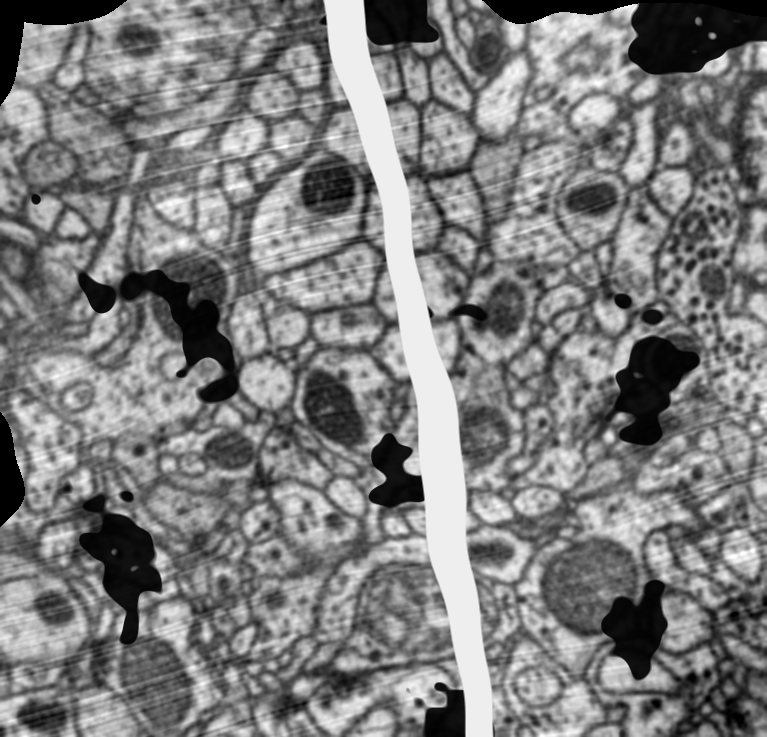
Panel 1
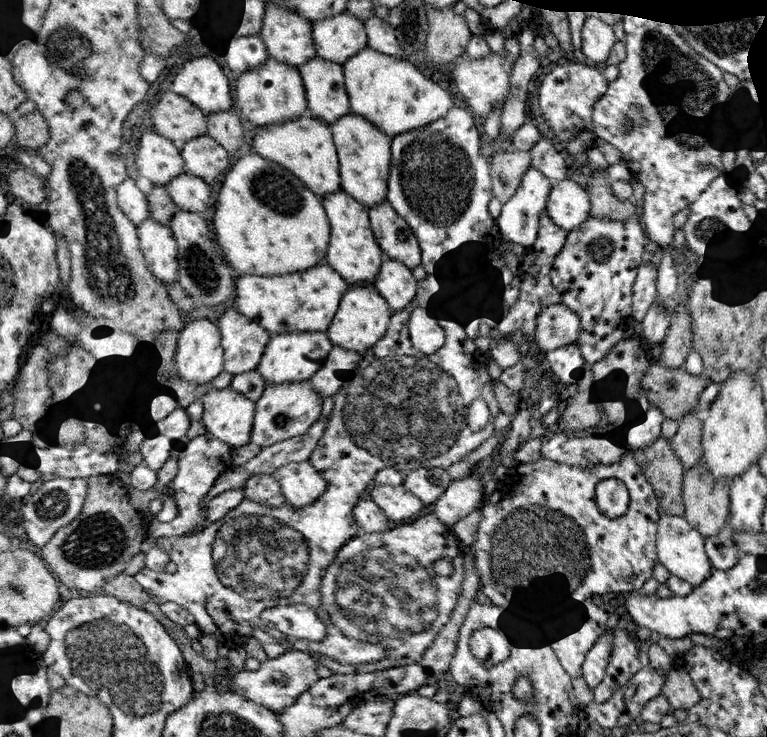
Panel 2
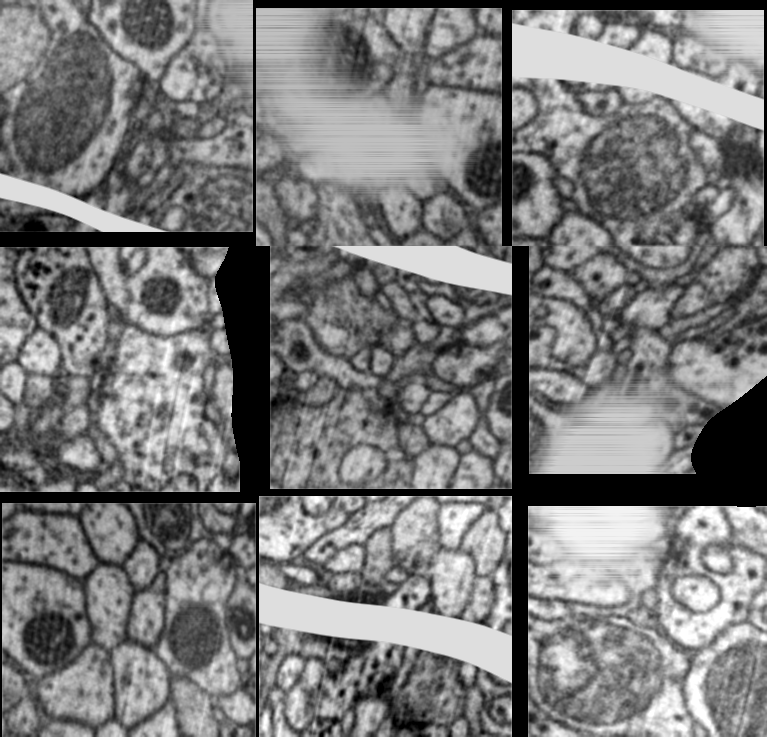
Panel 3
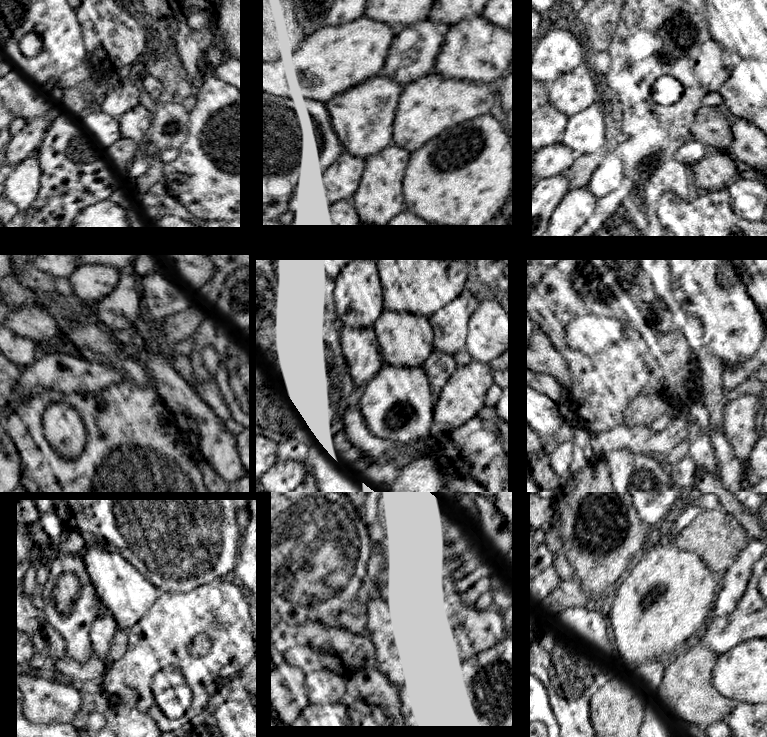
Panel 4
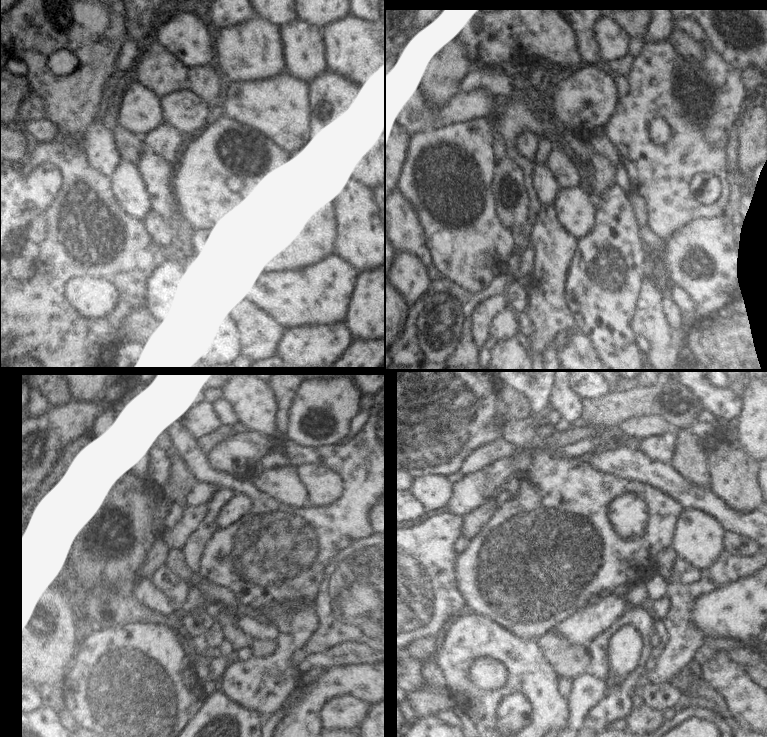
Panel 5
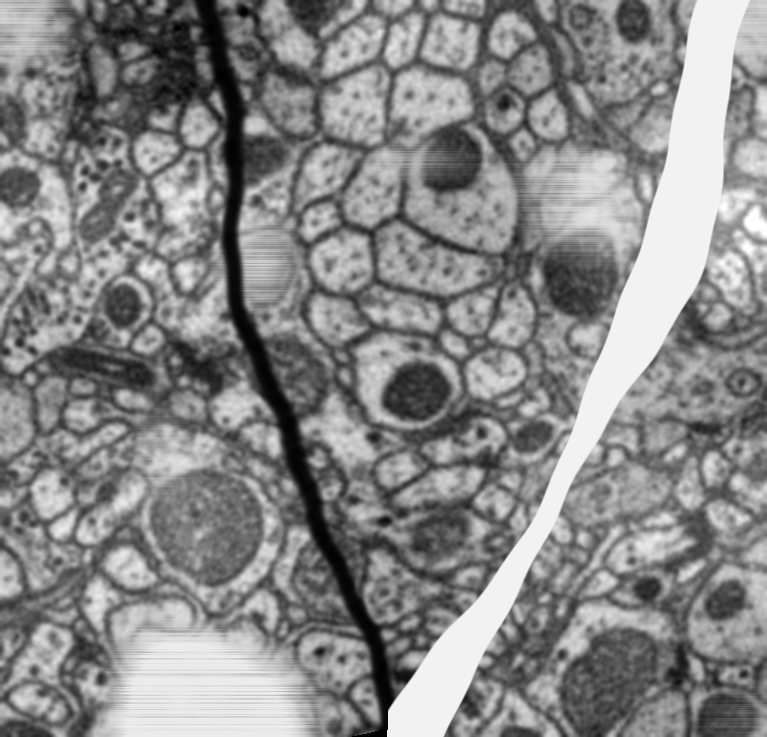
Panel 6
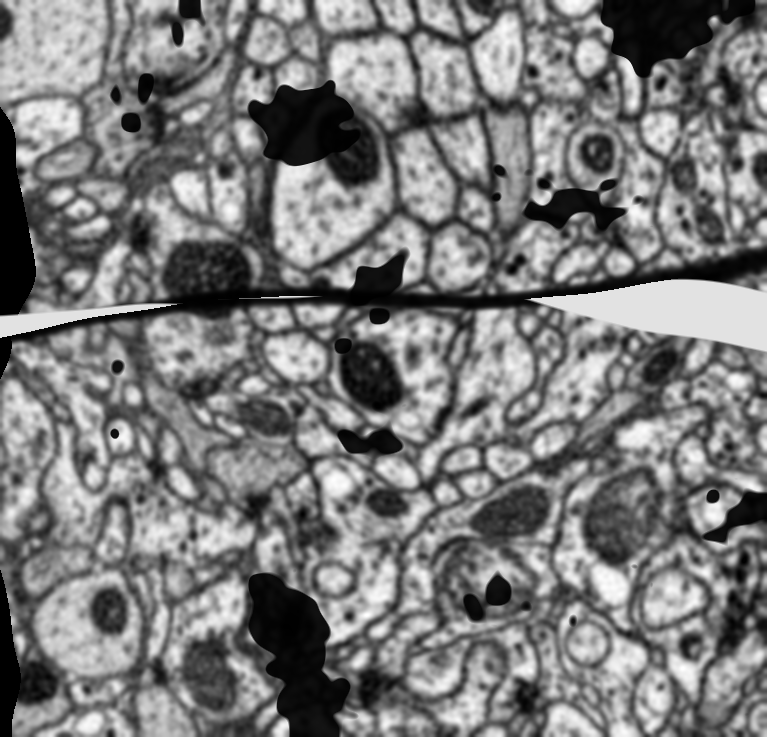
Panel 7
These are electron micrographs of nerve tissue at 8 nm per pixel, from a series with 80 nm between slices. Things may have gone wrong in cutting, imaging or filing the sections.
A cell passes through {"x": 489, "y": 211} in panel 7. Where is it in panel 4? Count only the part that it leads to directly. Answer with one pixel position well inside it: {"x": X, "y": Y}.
{"x": 341, "y": 217}

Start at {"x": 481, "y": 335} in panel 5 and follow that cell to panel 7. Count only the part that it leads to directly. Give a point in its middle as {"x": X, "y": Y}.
{"x": 577, "y": 260}

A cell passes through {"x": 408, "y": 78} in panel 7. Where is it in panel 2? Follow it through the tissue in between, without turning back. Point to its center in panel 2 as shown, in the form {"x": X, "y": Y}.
{"x": 307, "y": 146}

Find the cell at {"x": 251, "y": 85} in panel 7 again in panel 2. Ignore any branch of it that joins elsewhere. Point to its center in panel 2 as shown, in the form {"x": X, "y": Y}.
{"x": 159, "y": 159}

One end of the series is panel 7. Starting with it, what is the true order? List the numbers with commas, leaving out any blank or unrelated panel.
7, 1, 6, 3, 5, 4, 2

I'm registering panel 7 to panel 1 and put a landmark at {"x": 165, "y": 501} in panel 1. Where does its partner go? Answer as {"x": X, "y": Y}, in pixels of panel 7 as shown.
{"x": 212, "y": 461}

